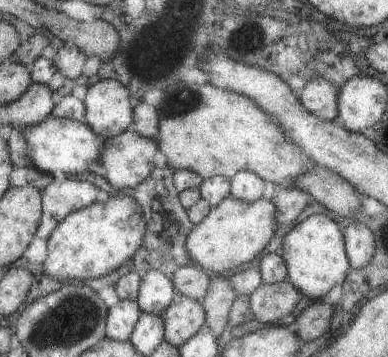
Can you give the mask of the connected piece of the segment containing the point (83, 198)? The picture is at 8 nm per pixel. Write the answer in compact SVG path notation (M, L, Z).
M67 177L62 183L49 182L40 193L41 217L35 232L40 239L47 239L54 227L74 211L108 199L108 193L94 185Z

